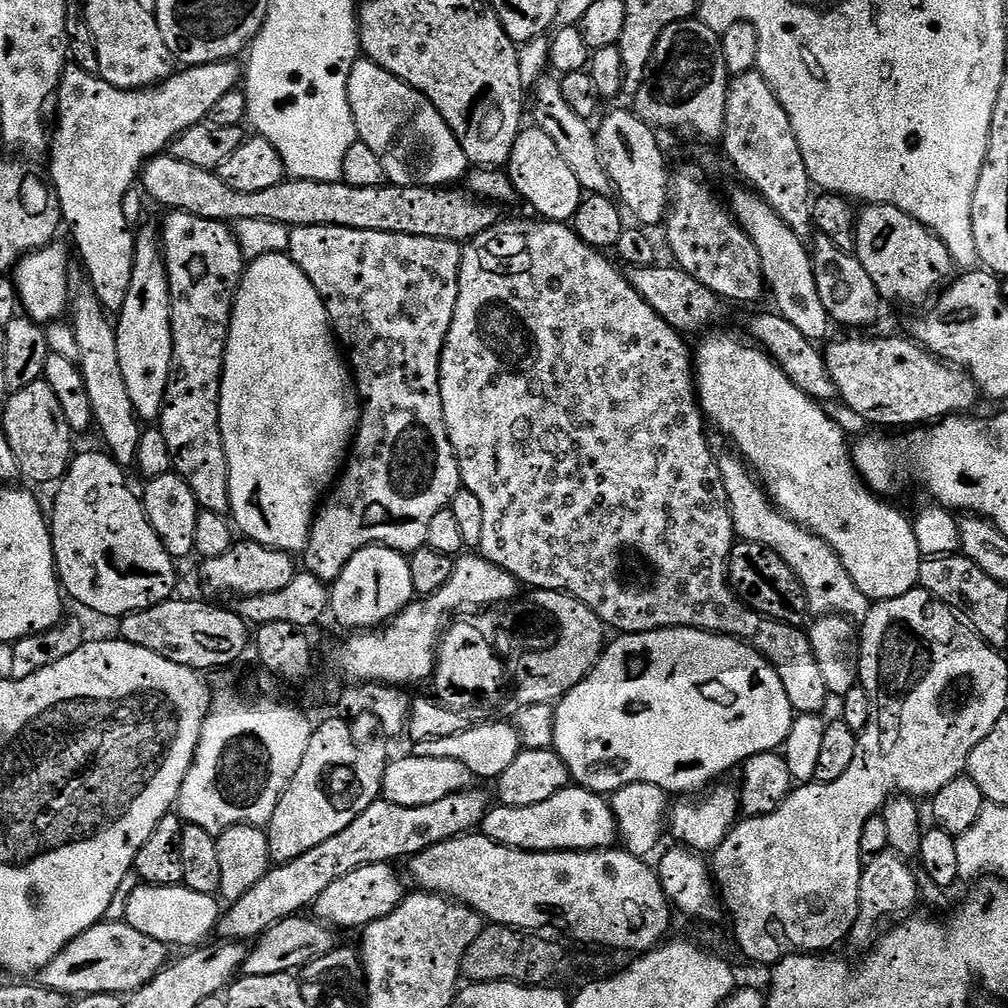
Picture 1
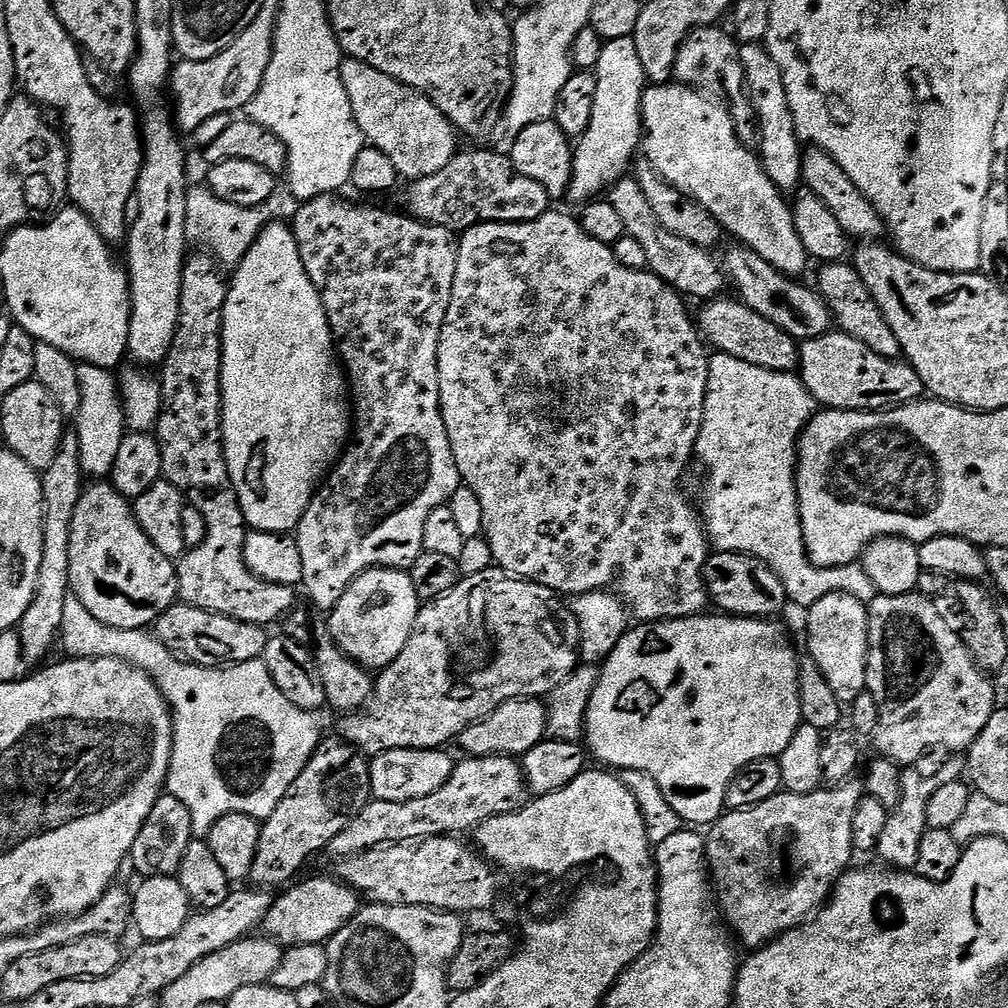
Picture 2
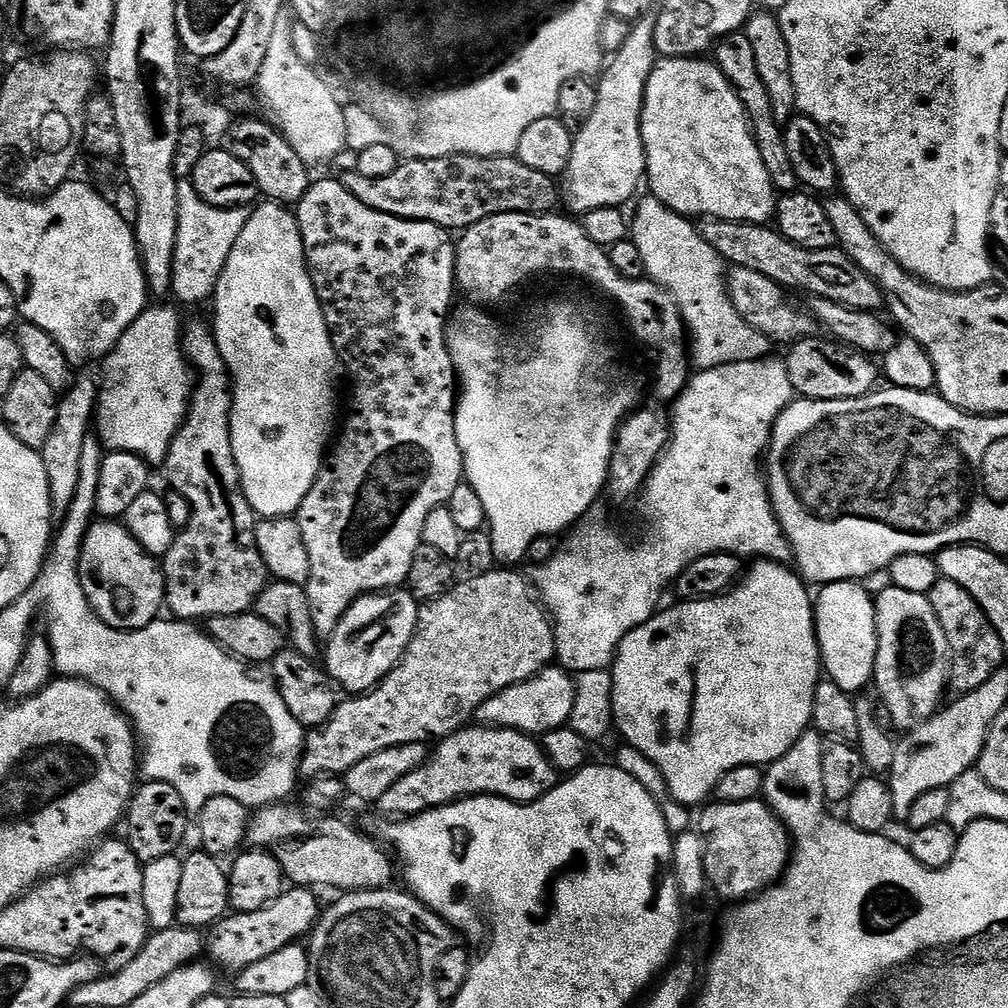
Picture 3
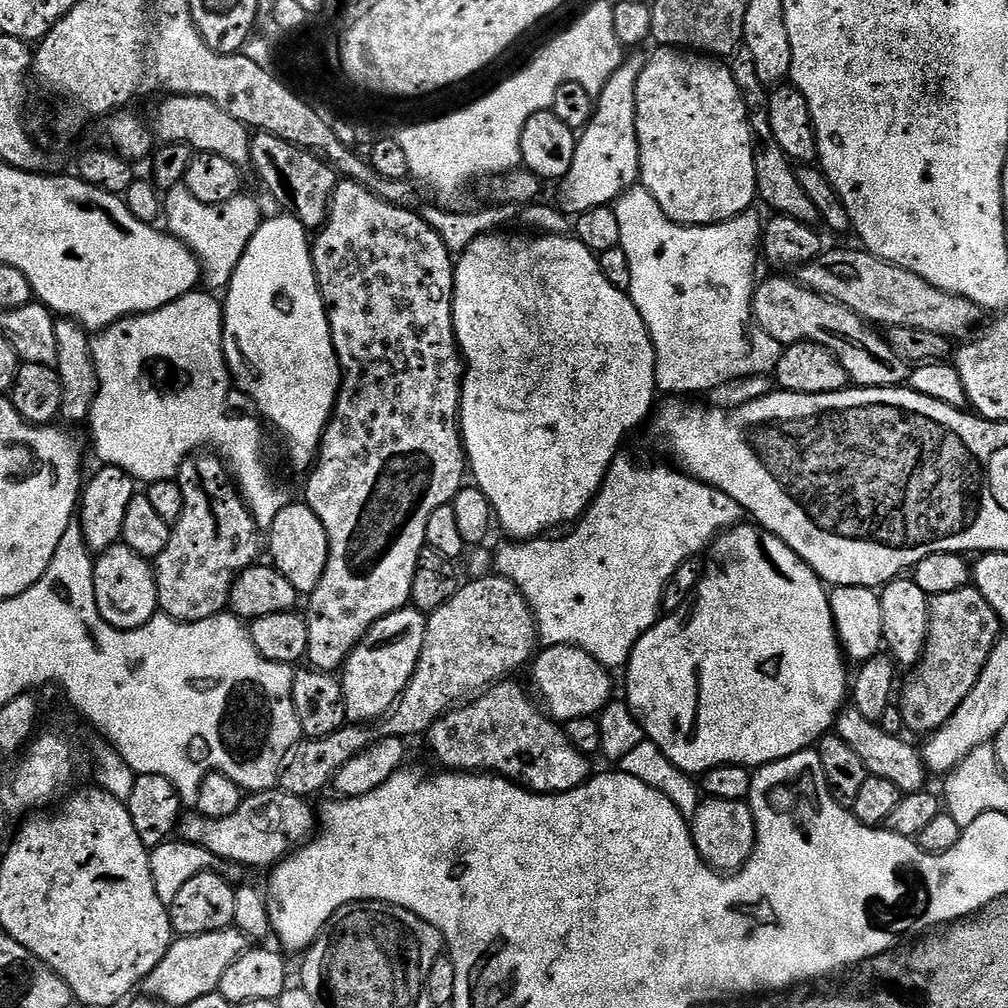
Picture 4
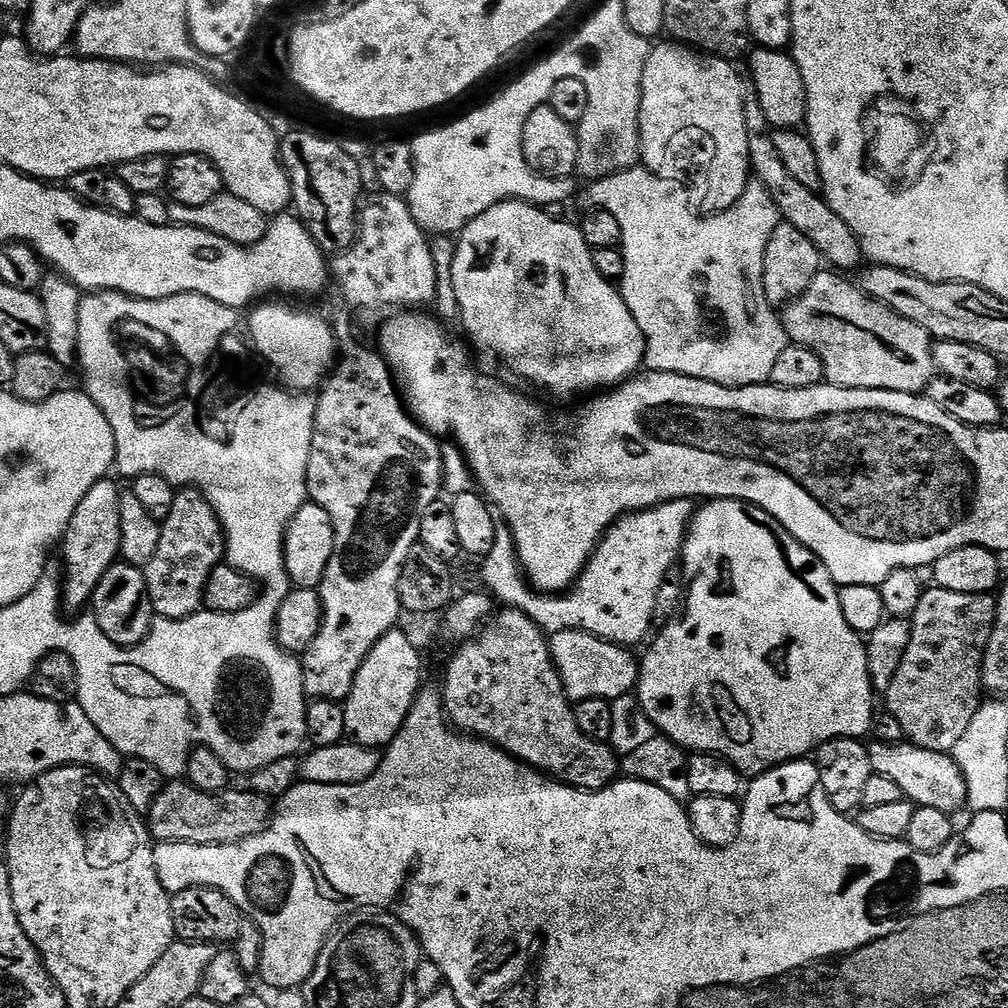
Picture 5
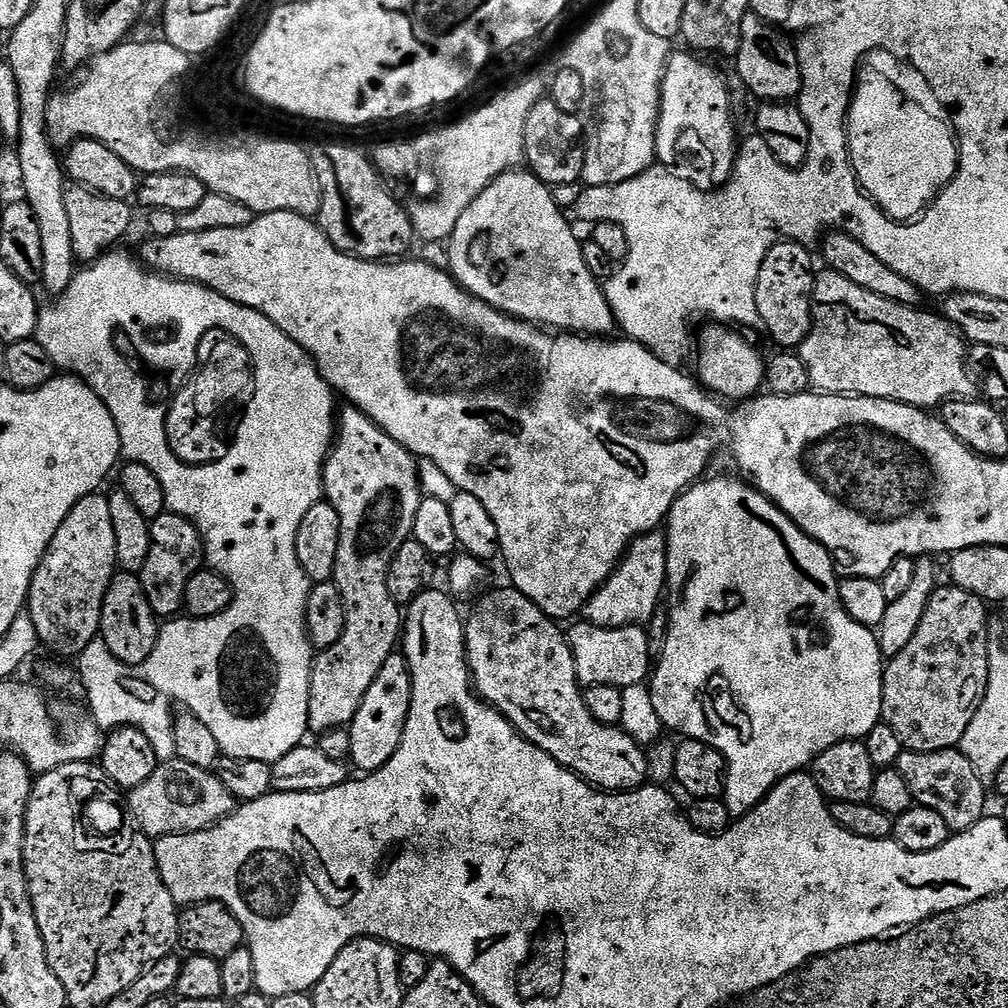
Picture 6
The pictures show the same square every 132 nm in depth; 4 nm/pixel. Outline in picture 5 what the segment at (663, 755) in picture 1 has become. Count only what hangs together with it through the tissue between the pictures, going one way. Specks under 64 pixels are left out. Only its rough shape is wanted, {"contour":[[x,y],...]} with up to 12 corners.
{"contour":[[695,509],[640,708],[742,774],[871,733],[830,570]]}

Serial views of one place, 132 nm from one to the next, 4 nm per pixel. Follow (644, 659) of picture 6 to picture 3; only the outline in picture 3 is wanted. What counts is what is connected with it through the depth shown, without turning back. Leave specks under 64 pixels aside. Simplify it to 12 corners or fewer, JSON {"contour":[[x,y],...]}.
{"contour":[[549,666],[482,702],[475,723],[530,737],[565,727],[573,673]]}

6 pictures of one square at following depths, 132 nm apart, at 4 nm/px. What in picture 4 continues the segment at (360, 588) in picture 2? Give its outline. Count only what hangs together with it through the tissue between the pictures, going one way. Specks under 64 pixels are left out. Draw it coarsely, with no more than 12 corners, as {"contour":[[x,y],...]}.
{"contour":[[425,613],[374,622],[338,676],[349,725],[396,705],[416,669]]}

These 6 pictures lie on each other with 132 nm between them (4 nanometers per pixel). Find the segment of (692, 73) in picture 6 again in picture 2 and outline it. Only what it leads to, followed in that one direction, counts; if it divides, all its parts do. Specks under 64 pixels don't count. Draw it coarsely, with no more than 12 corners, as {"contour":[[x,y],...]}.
{"contour":[[645,88],[642,152],[782,275],[810,257],[727,107]]}

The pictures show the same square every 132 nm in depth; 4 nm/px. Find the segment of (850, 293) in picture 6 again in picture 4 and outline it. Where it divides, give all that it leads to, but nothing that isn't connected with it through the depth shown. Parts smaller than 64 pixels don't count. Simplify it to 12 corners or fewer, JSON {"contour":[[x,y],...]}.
{"contour":[[795,279],[757,283],[756,324],[809,340],[861,388],[900,386],[906,364],[875,327]]}

